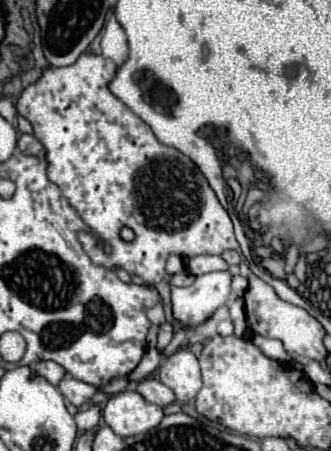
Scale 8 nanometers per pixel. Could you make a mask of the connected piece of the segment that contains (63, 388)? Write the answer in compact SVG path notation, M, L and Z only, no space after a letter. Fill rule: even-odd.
M65 377L57 387L59 387L59 391L63 393L63 397L65 397L69 403L73 403L75 407L85 405L85 403L97 393L97 387L87 385L87 383L83 383L83 381L77 381L77 379L73 379L73 377Z

